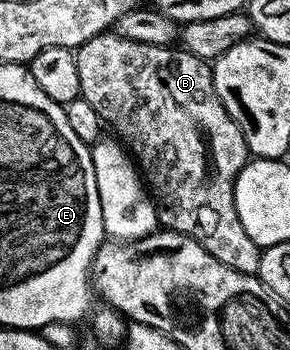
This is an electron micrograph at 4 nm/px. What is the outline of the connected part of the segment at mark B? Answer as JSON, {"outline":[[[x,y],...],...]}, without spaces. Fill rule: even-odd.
{"outline":[[[116,32],[97,34],[76,47],[81,97],[99,112],[102,123],[123,140],[135,159],[141,177],[156,199],[157,220],[164,229],[190,234],[215,260],[235,272],[256,275],[262,247],[247,236],[235,208],[233,185],[251,155],[239,124],[227,116],[213,83],[213,68],[206,59],[183,48],[170,48],[127,40]]]}

